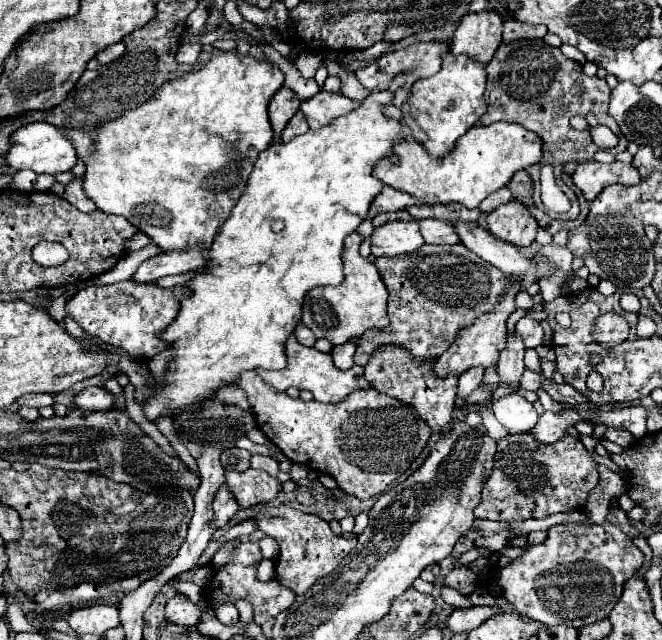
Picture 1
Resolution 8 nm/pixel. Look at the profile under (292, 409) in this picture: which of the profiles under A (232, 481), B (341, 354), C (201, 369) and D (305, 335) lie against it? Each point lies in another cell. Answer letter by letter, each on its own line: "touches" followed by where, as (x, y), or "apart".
A: apart
B: apart
C: touches (241, 372)
D: apart

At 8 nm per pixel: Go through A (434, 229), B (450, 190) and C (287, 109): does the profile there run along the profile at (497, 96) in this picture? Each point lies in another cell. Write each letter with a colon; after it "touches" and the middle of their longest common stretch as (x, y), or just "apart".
A: apart
B: touches (524, 128)
C: apart

